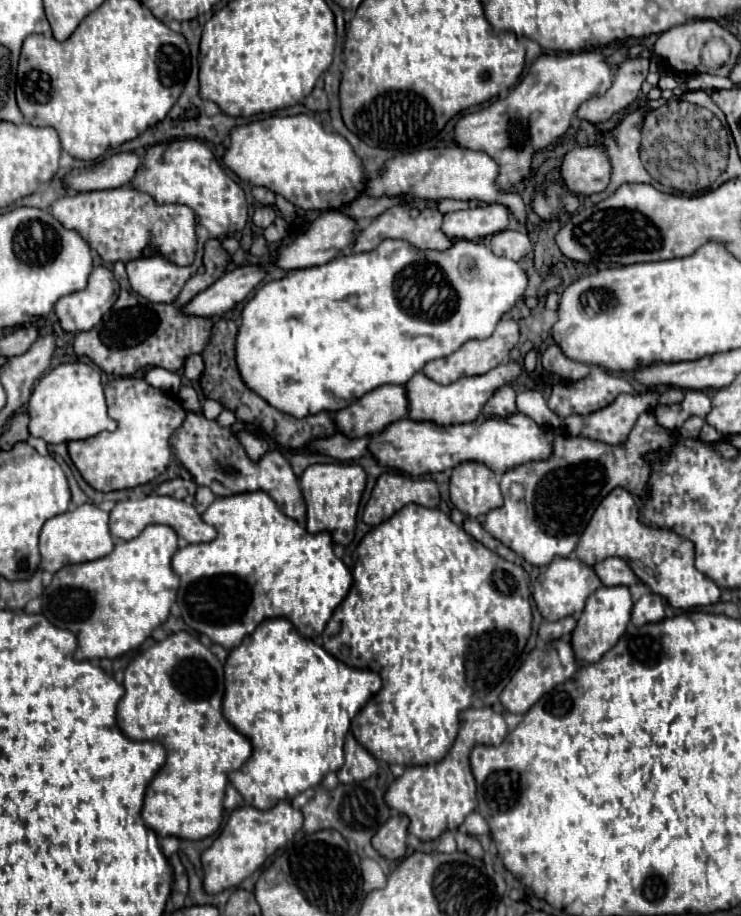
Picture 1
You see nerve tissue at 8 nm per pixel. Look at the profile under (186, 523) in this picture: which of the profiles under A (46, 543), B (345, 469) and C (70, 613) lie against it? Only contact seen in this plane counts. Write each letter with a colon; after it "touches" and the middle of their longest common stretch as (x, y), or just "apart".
A: touches (108, 527)
B: apart
C: touches (151, 524)

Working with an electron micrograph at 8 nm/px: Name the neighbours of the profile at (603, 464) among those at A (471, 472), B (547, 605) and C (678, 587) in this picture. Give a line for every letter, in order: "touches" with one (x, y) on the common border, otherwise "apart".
A: touches (502, 496)
B: touches (553, 558)
C: touches (597, 506)

